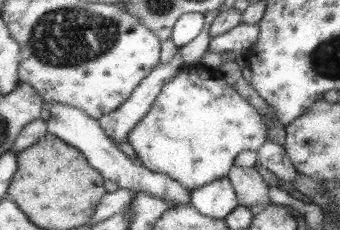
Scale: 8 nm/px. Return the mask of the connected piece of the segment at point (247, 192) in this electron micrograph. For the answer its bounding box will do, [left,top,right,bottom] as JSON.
[226,167,272,208]

